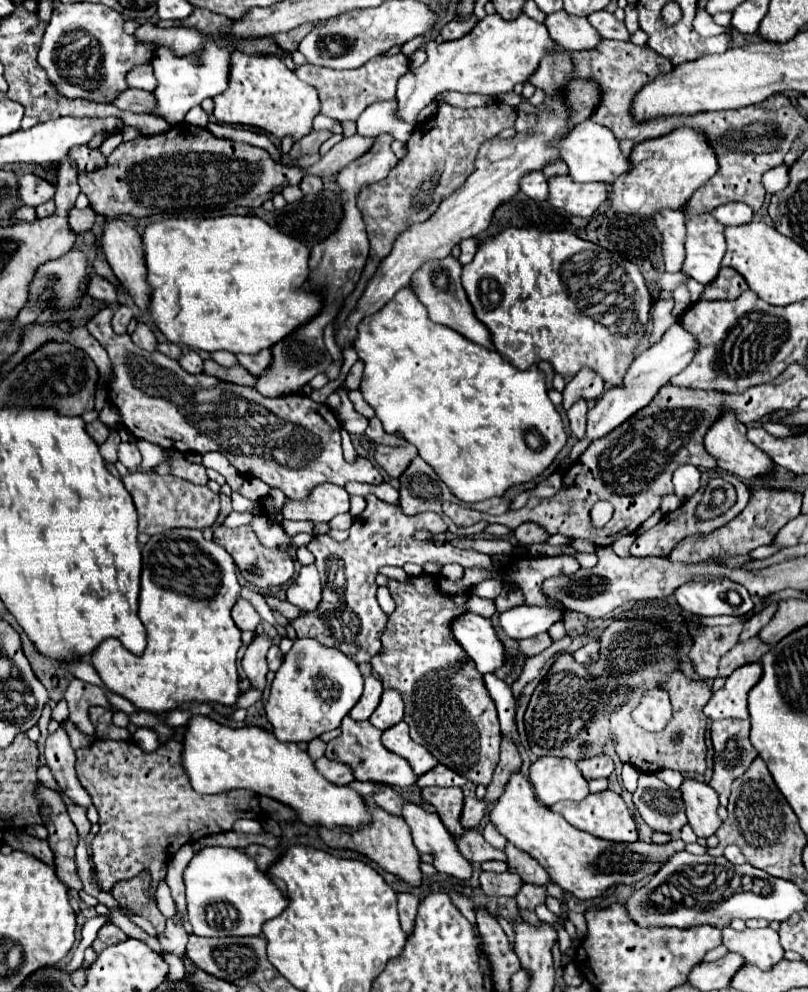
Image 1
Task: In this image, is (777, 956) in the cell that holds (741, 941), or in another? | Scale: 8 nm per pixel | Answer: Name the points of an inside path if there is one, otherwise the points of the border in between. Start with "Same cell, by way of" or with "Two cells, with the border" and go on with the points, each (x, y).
Same cell, by way of (753, 940)

